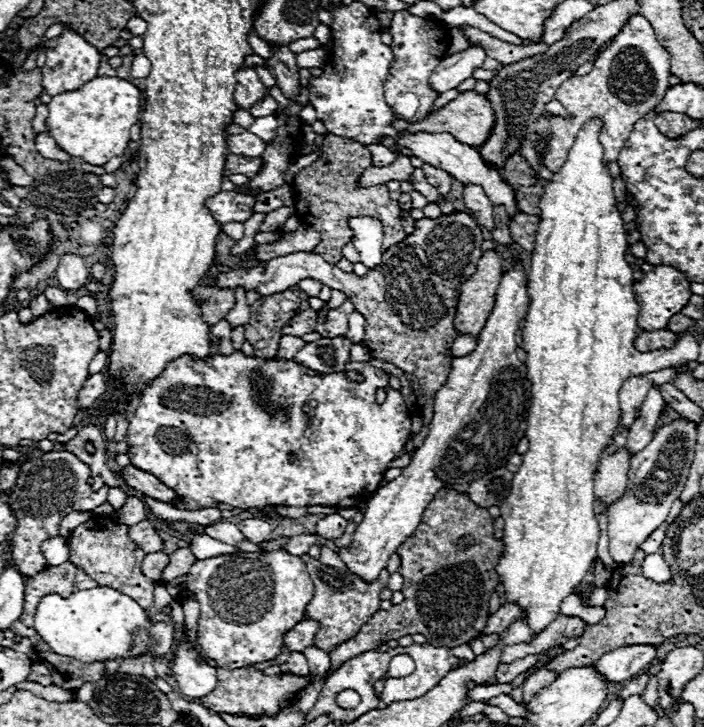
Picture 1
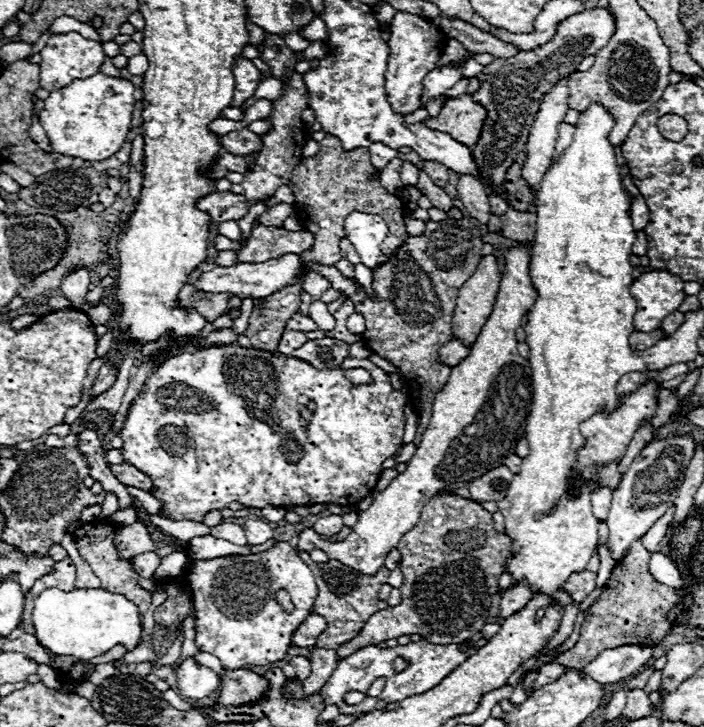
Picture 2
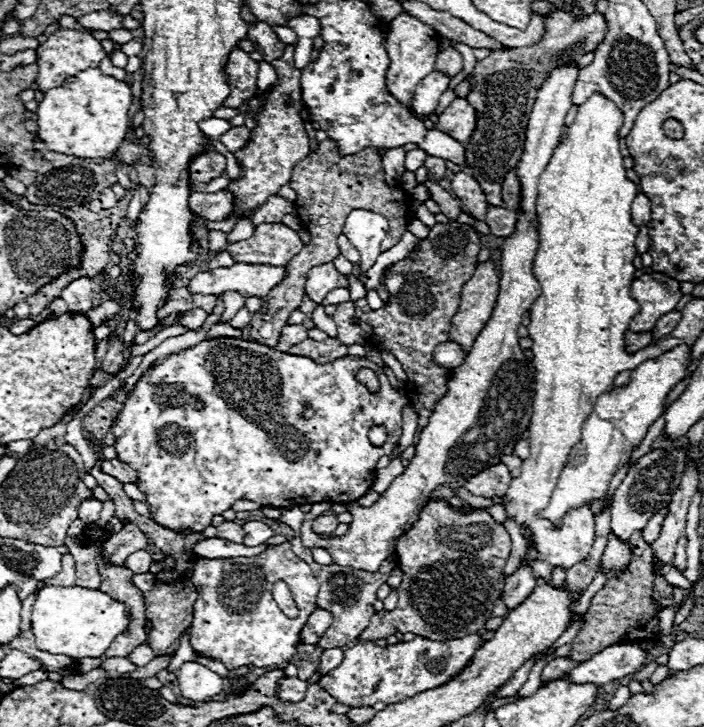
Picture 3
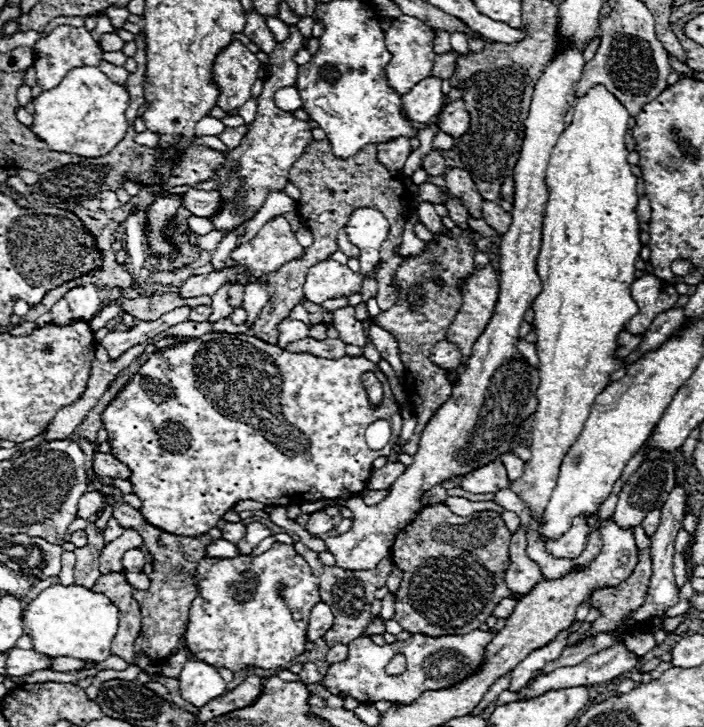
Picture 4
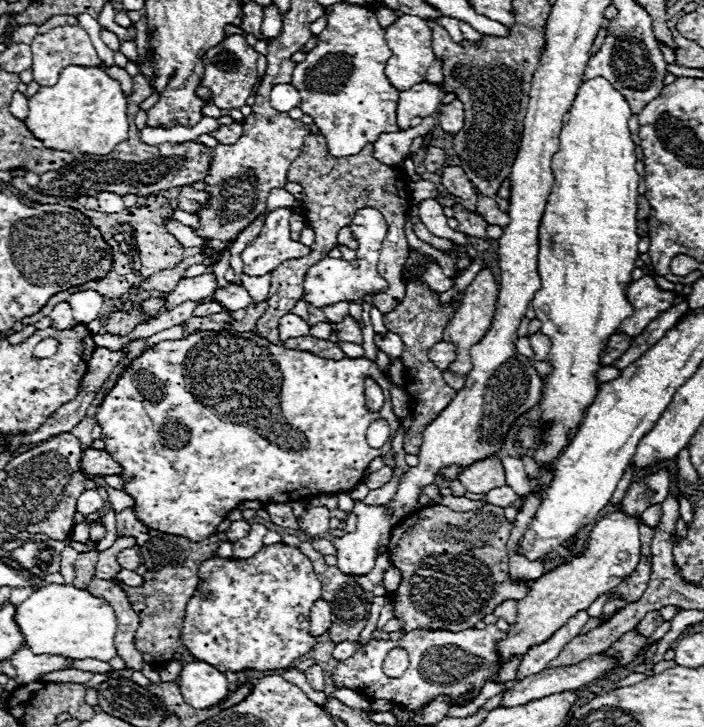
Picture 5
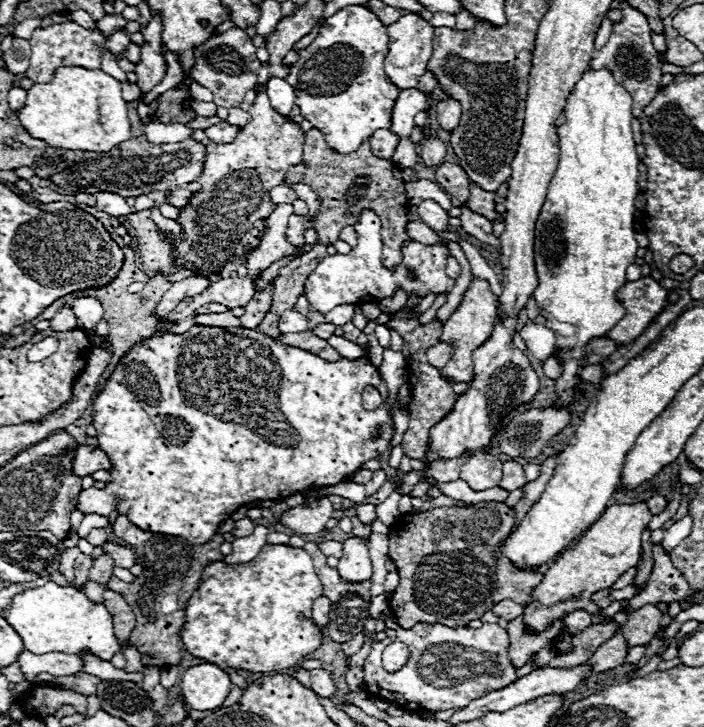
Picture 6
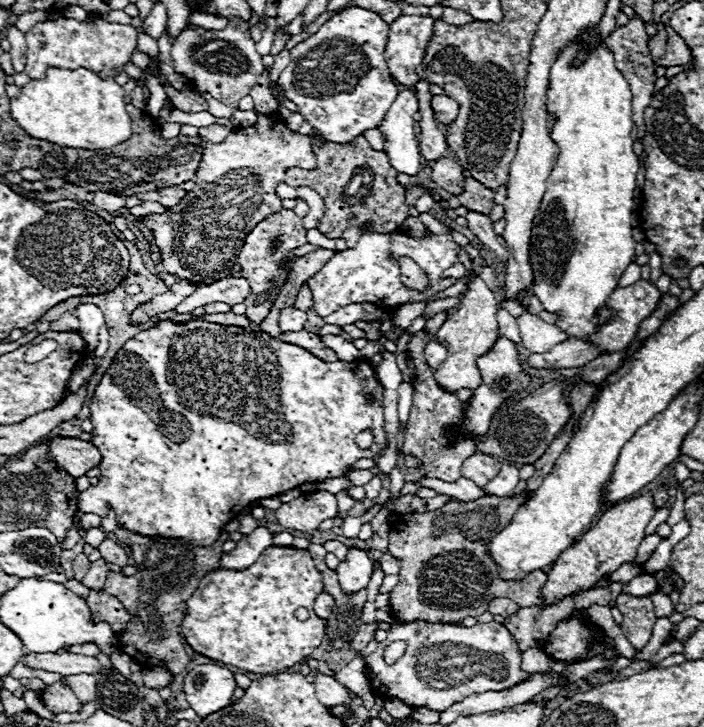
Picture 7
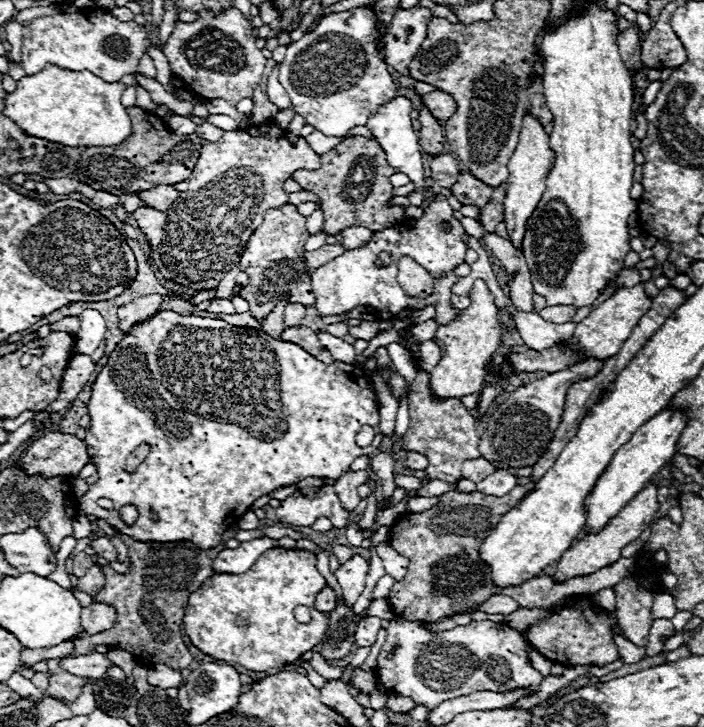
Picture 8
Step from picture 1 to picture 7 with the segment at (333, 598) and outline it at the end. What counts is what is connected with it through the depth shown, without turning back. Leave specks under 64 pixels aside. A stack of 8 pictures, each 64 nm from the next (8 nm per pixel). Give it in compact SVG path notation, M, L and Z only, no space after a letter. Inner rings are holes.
M310 544L308 552L312 552L312 560L316 560L320 576L324 576L324 592L328 592L334 598L334 608L326 622L326 634L332 642L350 642L362 624L360 614L366 602L366 590L344 594L336 572L330 570L324 562L326 550L322 548L322 544Z

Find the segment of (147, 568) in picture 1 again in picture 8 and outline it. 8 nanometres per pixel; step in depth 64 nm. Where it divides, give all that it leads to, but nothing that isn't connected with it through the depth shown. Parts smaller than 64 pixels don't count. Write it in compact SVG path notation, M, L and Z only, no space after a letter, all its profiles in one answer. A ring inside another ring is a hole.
M104 536L104 538L98 538L96 542L92 542L92 548L96 550L98 556L102 556L104 560L110 560L110 562L118 562L118 552L114 548L114 544Z

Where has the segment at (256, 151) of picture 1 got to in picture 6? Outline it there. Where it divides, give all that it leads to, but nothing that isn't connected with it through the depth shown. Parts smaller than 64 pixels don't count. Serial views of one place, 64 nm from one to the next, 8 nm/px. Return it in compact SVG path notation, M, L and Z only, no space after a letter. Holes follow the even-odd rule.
M222 122L222 124L214 124L206 128L204 132L212 142L232 142L238 136L240 126L230 126L228 122Z

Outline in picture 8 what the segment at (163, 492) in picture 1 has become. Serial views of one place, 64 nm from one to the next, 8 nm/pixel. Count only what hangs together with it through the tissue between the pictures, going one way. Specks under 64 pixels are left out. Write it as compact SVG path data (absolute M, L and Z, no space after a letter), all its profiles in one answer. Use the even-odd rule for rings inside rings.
M46 432L32 440L20 460L16 460L16 464L20 464L28 474L42 472L44 476L72 478L76 478L90 462L92 456L88 454L86 442L62 432Z

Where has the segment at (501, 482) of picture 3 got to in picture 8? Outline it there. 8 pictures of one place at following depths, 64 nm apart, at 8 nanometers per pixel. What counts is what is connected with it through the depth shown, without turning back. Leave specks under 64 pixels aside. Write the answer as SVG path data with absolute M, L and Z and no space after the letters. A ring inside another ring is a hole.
M472 458L462 464L462 478L468 478L478 484L480 480L484 480L486 476L490 476L496 470L498 470L496 462L486 460L486 458Z

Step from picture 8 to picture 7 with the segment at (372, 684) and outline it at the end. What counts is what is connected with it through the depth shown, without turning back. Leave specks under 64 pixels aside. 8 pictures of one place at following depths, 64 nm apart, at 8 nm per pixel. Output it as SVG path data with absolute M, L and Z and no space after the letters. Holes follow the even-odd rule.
M354 656L354 660L344 668L340 670L338 674L334 674L324 662L320 662L318 670L322 674L328 674L328 676L334 676L336 680L340 680L340 684L344 684L352 694L368 694L370 692L370 684L368 684L368 674L366 674L366 666L362 662L360 656Z

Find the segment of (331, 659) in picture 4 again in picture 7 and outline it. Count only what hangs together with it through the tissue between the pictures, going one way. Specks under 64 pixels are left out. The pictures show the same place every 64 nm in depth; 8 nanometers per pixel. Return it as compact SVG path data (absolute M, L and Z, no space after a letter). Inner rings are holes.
M376 622L376 624L362 624L360 630L356 632L356 636L352 638L350 650L354 650L354 652L362 650L362 648L364 648L372 638L374 638L374 630L376 630L376 626L378 626L378 622Z

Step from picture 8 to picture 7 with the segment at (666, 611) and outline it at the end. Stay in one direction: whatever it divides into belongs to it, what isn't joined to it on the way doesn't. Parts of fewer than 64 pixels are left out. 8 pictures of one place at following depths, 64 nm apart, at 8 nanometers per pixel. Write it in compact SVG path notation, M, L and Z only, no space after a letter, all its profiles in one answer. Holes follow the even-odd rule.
M654 594L652 596L652 602L654 602L654 610L656 610L656 616L662 618L662 616L670 616L674 612L674 606L670 602L670 596L662 596L662 594Z

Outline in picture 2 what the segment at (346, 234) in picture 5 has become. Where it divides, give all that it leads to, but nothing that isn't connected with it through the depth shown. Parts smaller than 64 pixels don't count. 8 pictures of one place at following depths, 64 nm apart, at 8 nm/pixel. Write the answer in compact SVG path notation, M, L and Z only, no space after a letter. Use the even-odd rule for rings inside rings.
M344 238L344 240L340 242L340 250L342 257L350 261L353 265L360 263L360 257L356 250L354 250L354 246L350 244L348 238Z

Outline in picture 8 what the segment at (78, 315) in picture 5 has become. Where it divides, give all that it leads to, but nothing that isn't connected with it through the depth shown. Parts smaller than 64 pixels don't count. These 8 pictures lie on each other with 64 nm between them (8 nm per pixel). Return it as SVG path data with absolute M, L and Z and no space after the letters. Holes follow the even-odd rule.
M92 308L82 310L80 314L80 332L76 334L78 340L78 352L80 354L92 354L98 344L104 340L104 332L106 332L106 324L100 312L94 312Z

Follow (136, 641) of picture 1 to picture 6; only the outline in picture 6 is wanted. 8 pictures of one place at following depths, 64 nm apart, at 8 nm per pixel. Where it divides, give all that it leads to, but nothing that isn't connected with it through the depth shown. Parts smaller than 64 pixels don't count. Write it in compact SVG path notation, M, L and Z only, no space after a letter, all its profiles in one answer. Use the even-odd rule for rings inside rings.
M46 582L40 588L18 594L4 612L8 622L16 628L16 632L20 632L26 650L34 654L64 652L84 656L84 650L88 650L102 660L112 660L112 656L120 650L120 644L114 636L112 614L102 604L88 600L84 592L72 586Z

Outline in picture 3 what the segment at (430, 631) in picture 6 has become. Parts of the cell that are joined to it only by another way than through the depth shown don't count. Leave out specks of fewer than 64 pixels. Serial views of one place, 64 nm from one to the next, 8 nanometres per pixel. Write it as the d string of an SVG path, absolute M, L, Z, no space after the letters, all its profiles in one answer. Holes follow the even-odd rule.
M478 634L444 642L416 636L410 642L398 642L386 648L380 648L374 642L356 642L344 650L344 660L320 680L320 686L348 708L374 706L376 702L396 704L448 682L470 662L480 646ZM374 686L378 686L378 690L374 690Z

